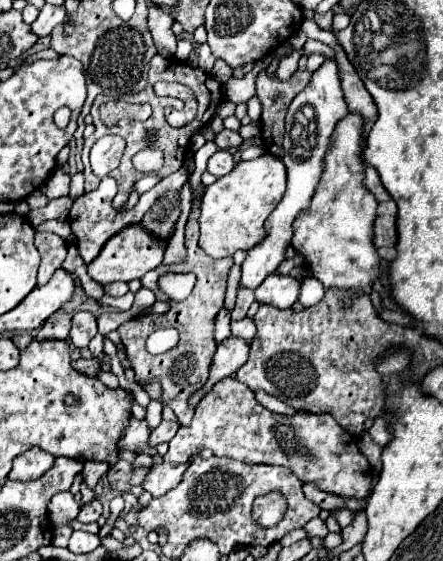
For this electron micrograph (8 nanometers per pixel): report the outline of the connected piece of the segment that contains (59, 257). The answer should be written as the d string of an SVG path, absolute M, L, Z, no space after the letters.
M36 231L34 241L36 241L36 249L42 255L42 263L38 269L38 285L44 285L46 281L52 279L54 271L64 263L68 245L66 239L58 237L56 233L44 233L44 231Z

